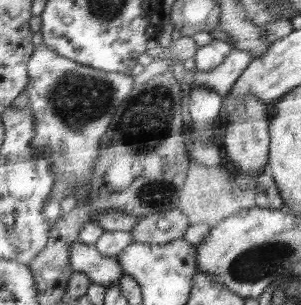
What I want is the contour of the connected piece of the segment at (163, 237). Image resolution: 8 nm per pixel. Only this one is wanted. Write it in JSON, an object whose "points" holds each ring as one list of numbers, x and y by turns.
{"points":[[176,208,139,218,129,233,136,243,167,244,182,239,190,224,187,215]]}

